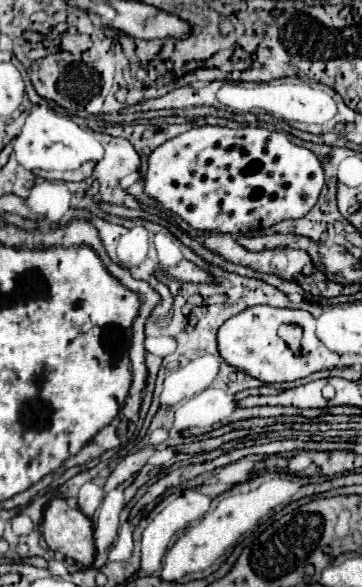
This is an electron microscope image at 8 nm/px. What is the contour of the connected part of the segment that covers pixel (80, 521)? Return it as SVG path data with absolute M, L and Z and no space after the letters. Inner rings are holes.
M52 499L44 511L42 535L52 551L90 567L96 547L92 537L92 521L80 509L70 507L66 499Z

